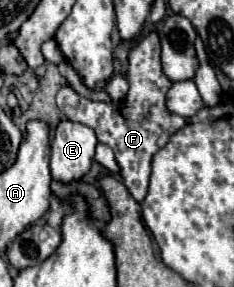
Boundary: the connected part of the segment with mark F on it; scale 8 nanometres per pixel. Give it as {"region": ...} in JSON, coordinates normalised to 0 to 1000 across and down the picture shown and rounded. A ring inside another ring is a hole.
{"region":[[[637,115],[628,129],[594,136],[560,185],[551,185],[551,324],[509,359],[406,359],[380,345],[355,345],[329,331],[303,303],[269,303],[244,324],[244,373],[261,394],[303,415],[338,422],[389,449],[406,449],[423,498],[466,505],[491,526],[491,554],[517,575],[517,617],[534,631],[534,652],[568,679],[585,707],[603,707],[637,666],[637,610],[645,610],[645,568],[654,540],[697,519],[722,491],[722,477],[791,443],[791,415],[731,394],[705,366],[705,331],[731,303],[731,275],[688,240],[688,164],[671,115]]]}

